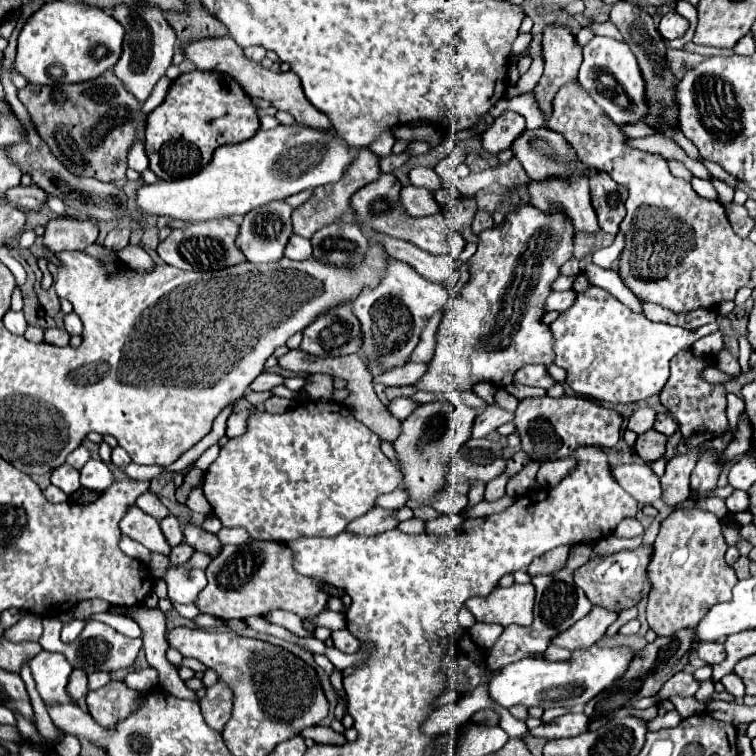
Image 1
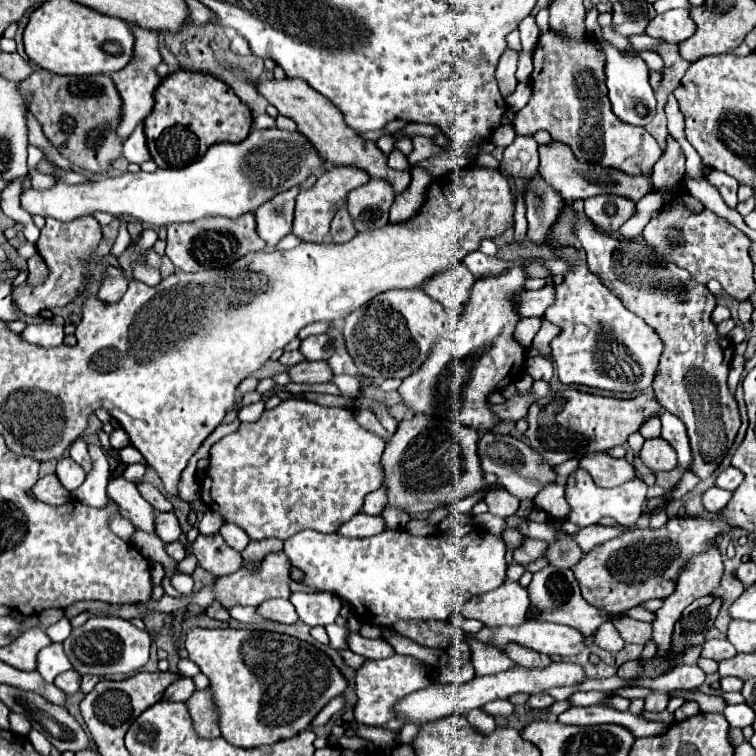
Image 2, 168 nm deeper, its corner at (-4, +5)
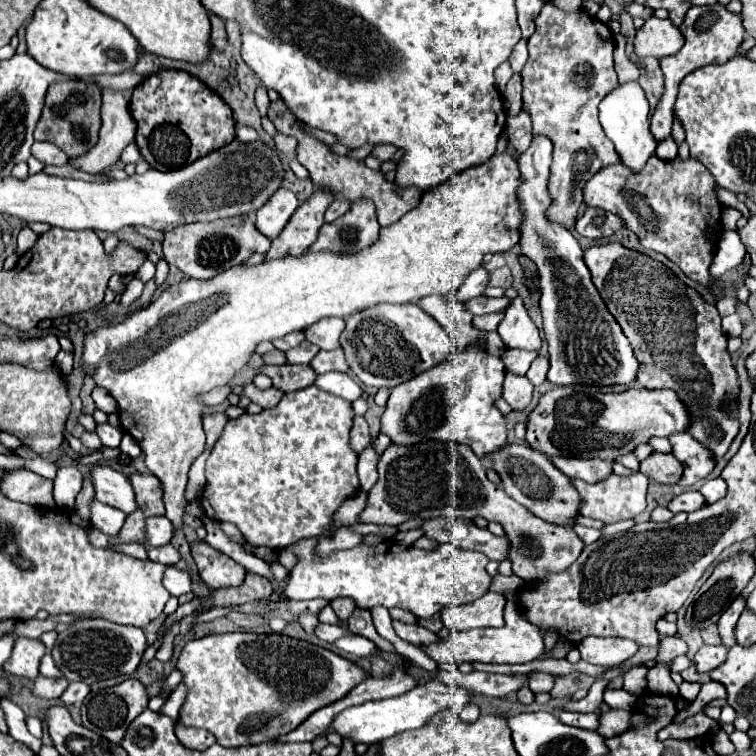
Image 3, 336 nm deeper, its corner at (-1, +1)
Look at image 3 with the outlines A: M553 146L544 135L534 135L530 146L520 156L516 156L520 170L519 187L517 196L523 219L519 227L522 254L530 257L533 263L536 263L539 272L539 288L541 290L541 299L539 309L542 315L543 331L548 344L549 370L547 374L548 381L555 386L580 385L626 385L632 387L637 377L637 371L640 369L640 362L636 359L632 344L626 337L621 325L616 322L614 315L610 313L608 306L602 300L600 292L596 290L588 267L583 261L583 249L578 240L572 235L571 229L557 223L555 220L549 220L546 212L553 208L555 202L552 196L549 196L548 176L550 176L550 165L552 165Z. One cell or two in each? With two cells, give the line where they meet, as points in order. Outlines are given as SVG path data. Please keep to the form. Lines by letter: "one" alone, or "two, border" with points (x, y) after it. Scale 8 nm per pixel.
A: one

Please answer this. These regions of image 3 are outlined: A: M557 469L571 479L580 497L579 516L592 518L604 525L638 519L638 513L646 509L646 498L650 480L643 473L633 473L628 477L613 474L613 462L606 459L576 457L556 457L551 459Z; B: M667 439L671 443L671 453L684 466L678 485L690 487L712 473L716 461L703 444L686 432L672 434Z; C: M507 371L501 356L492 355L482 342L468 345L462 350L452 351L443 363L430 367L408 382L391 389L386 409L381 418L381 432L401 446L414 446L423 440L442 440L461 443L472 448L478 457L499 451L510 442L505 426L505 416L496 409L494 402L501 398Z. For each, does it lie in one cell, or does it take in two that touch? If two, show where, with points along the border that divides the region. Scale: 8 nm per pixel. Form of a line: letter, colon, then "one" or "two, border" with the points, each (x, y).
A: two, border (613, 474), (592, 483), (585, 482), (577, 477), (571, 480)
B: one
C: one

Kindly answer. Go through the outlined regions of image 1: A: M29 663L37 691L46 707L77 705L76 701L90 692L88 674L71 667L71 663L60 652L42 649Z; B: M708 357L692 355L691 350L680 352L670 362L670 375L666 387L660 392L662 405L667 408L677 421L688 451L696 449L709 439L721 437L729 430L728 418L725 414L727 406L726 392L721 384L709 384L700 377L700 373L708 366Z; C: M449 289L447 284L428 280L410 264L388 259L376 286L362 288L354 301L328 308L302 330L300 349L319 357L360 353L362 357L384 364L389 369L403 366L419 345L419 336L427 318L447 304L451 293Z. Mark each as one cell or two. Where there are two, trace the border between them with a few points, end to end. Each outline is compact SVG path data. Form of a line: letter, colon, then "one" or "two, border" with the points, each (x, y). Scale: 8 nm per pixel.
A: two, border (73, 668), (66, 685), (66, 691), (76, 700)
B: one
C: two, border (353, 301), (352, 312), (360, 323), (362, 333), (361, 353)

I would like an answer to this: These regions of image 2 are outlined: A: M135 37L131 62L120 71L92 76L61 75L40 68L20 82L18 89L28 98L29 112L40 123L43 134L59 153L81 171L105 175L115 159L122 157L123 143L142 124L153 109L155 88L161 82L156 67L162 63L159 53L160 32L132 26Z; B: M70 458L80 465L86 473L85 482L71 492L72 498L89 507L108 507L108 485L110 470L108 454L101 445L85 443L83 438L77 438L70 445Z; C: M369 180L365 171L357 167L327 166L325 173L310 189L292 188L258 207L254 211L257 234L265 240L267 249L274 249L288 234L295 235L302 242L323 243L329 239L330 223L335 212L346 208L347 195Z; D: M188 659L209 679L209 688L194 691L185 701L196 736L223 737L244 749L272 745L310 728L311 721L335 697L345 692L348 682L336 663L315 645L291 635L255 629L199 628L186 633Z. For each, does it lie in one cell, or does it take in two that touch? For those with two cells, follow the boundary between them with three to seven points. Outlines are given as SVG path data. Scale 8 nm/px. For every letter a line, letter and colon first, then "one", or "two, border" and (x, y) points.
A: two, border (110, 74), (109, 76), (119, 97), (119, 121), (115, 128), (115, 133), (123, 141)
B: two, border (88, 445), (87, 452), (91, 460), (91, 470), (86, 474)
C: two, border (301, 189), (295, 198), (291, 233)
D: two, border (208, 688), (212, 703), (217, 711), (217, 726), (220, 735)

